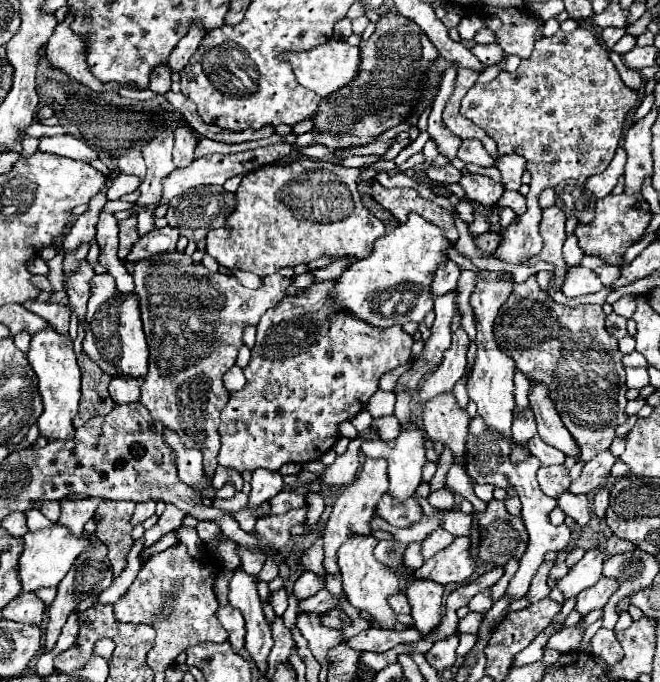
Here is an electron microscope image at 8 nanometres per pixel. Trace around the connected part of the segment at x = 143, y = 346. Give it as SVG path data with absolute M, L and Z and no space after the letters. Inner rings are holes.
M95 275L91 279L91 297L85 317L83 351L109 377L145 377L149 367L149 349L139 317L139 299L135 293L119 293L113 277Z

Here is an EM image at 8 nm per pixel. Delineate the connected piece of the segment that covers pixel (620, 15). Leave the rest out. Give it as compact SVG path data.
M609 3L603 13L593 15L593 21L601 29L605 29L605 27L627 27L627 15L629 15L629 11L623 11L619 7L619 3Z

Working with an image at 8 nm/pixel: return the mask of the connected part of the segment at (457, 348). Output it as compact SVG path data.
M459 313L453 319L453 343L451 349L445 353L441 365L429 373L429 377L423 381L421 389L419 389L419 403L425 405L429 399L441 395L441 393L449 393L453 391L455 383L465 375L465 353L469 347L469 335L461 329L459 325Z

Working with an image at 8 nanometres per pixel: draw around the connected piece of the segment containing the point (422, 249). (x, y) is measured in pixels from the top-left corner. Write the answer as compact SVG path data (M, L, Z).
M409 213L407 221L397 225L387 235L375 241L373 253L367 259L355 261L343 271L335 287L337 303L375 327L389 327L397 323L423 323L427 313L433 311L431 283L439 263L447 263L447 251L455 247L445 237L445 229Z

